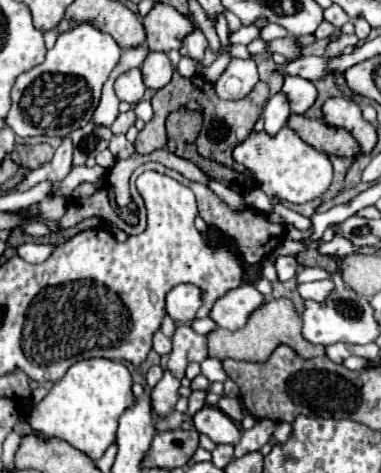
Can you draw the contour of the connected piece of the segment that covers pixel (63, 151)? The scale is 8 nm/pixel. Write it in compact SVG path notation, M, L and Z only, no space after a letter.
M69 136L63 138L61 146L55 150L55 156L51 162L39 166L35 170L35 174L31 172L17 190L29 190L31 186L35 186L37 182L43 182L43 180L63 180L73 168L73 144L69 140Z

